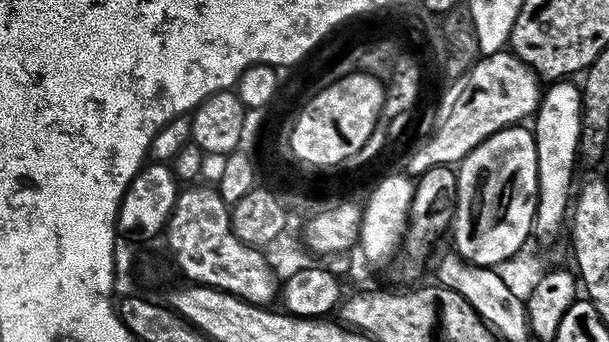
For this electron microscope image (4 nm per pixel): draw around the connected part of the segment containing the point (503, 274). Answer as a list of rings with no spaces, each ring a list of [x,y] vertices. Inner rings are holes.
[[[559,80],[559,81],[555,81],[554,83],[551,83],[548,86],[549,89],[547,90],[546,94],[542,98],[542,102],[540,104],[541,106],[540,108],[540,136],[538,132],[538,159],[540,161],[540,195],[537,199],[535,216],[533,218],[533,222],[531,224],[531,228],[529,230],[528,236],[524,238],[524,242],[522,242],[522,244],[517,248],[516,252],[514,252],[512,256],[508,257],[508,259],[504,259],[500,263],[496,263],[493,265],[493,270],[496,273],[496,275],[502,278],[502,282],[505,283],[506,288],[508,290],[513,291],[514,294],[528,293],[533,288],[533,286],[535,286],[535,284],[540,281],[542,276],[544,276],[546,273],[550,272],[551,270],[559,269],[565,263],[563,262],[565,258],[568,258],[570,254],[569,247],[567,245],[565,245],[564,247],[563,244],[560,242],[559,230],[560,230],[560,224],[562,222],[562,218],[565,212],[566,212],[566,215],[568,212],[568,206],[566,210],[566,200],[568,198],[568,186],[570,184],[570,176],[572,174],[572,166],[574,164],[574,158],[576,159],[576,155],[579,149],[580,130],[581,130],[582,123],[584,120],[584,118],[581,118],[582,102],[584,103],[584,98],[583,98],[582,92],[579,92],[577,86],[572,84],[572,82],[573,81],[570,81],[570,80]]]

